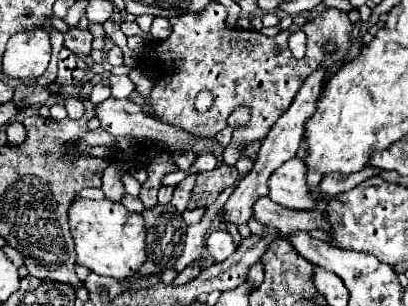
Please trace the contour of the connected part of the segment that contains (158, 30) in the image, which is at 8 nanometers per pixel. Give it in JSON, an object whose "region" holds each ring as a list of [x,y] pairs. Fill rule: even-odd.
{"region":[[[157,16],[153,20],[153,26],[151,26],[151,36],[155,40],[165,40],[169,34],[171,34],[171,22],[169,22],[169,18]]]}

